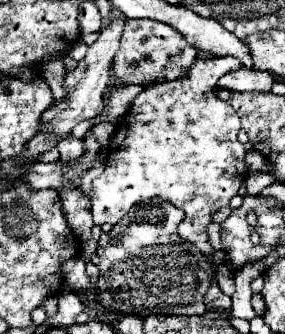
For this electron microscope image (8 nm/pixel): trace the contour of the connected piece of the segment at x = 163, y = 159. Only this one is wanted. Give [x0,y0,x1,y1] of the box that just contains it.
[91,56,246,258]

